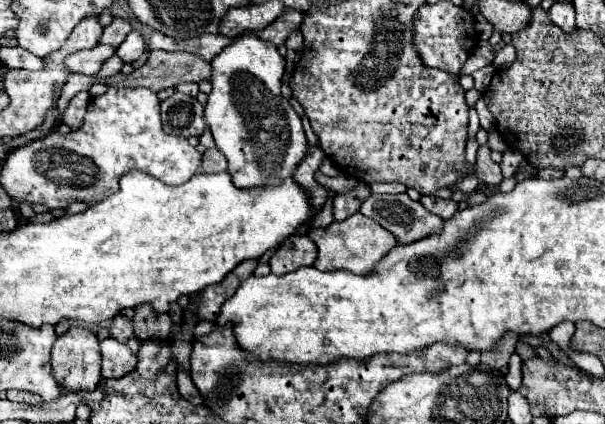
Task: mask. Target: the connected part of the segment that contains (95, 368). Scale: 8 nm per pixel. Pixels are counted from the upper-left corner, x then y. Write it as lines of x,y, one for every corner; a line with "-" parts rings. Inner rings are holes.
71,327
65,335
61,335
51,351
51,375
55,381
69,393
79,391
95,391
101,379
101,353
99,339
89,329

